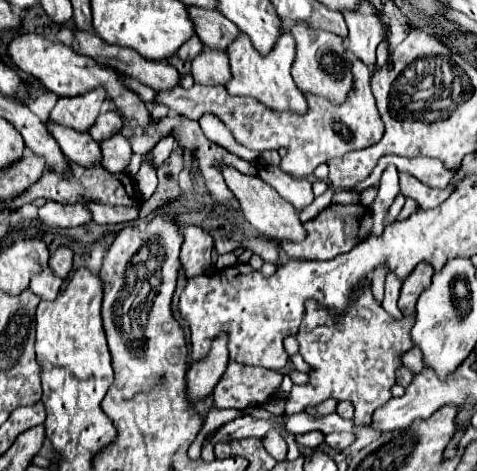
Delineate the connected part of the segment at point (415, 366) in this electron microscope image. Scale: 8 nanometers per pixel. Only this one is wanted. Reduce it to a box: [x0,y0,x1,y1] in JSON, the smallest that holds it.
[402,348,424,374]

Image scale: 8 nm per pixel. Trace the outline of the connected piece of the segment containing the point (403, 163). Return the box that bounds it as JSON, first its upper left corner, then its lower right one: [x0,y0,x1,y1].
[358,156,457,192]

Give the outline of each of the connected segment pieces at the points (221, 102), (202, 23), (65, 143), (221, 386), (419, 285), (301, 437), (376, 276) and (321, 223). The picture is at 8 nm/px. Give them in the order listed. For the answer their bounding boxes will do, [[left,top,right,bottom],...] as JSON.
[[154,58,384,176],[188,6,238,50],[46,120,102,166],[214,362,280,410],[398,262,434,316],[296,432,324,448],[371,267,388,300],[280,204,372,260]]

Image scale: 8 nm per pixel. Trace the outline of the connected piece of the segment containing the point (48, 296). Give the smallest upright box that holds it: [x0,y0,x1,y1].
[30,268,62,300]

